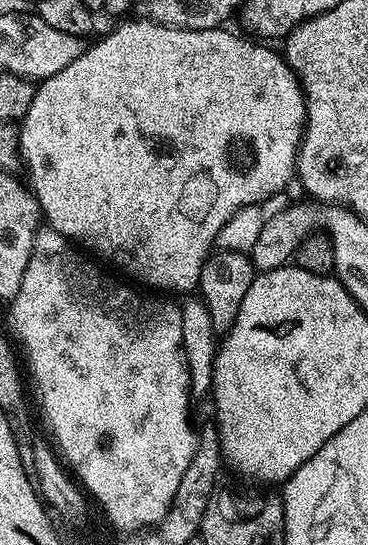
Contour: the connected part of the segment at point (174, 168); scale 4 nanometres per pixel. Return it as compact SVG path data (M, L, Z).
M145 19L130 20L115 24L118 26L107 37L100 38L95 45L87 44L80 59L72 59L72 63L68 63L64 71L56 71L56 75L46 78L35 88L32 107L28 107L18 129L20 161L24 169L26 165L25 180L38 201L41 216L49 228L69 237L71 242L77 243L95 258L107 257L128 276L139 277L144 284L151 285L154 288L151 290L186 295L197 290L202 265L215 248L220 227L224 227L224 223L228 223L228 219L232 219L236 211L263 203L273 193L280 192L290 180L295 180L298 144L302 141L302 130L306 126L306 96L302 94L298 76L286 62L285 56L279 50L277 53L276 50L269 49L266 46L269 44L255 43L245 36L237 37L236 34L229 33L229 28L226 27L188 31L158 25L155 21Z

